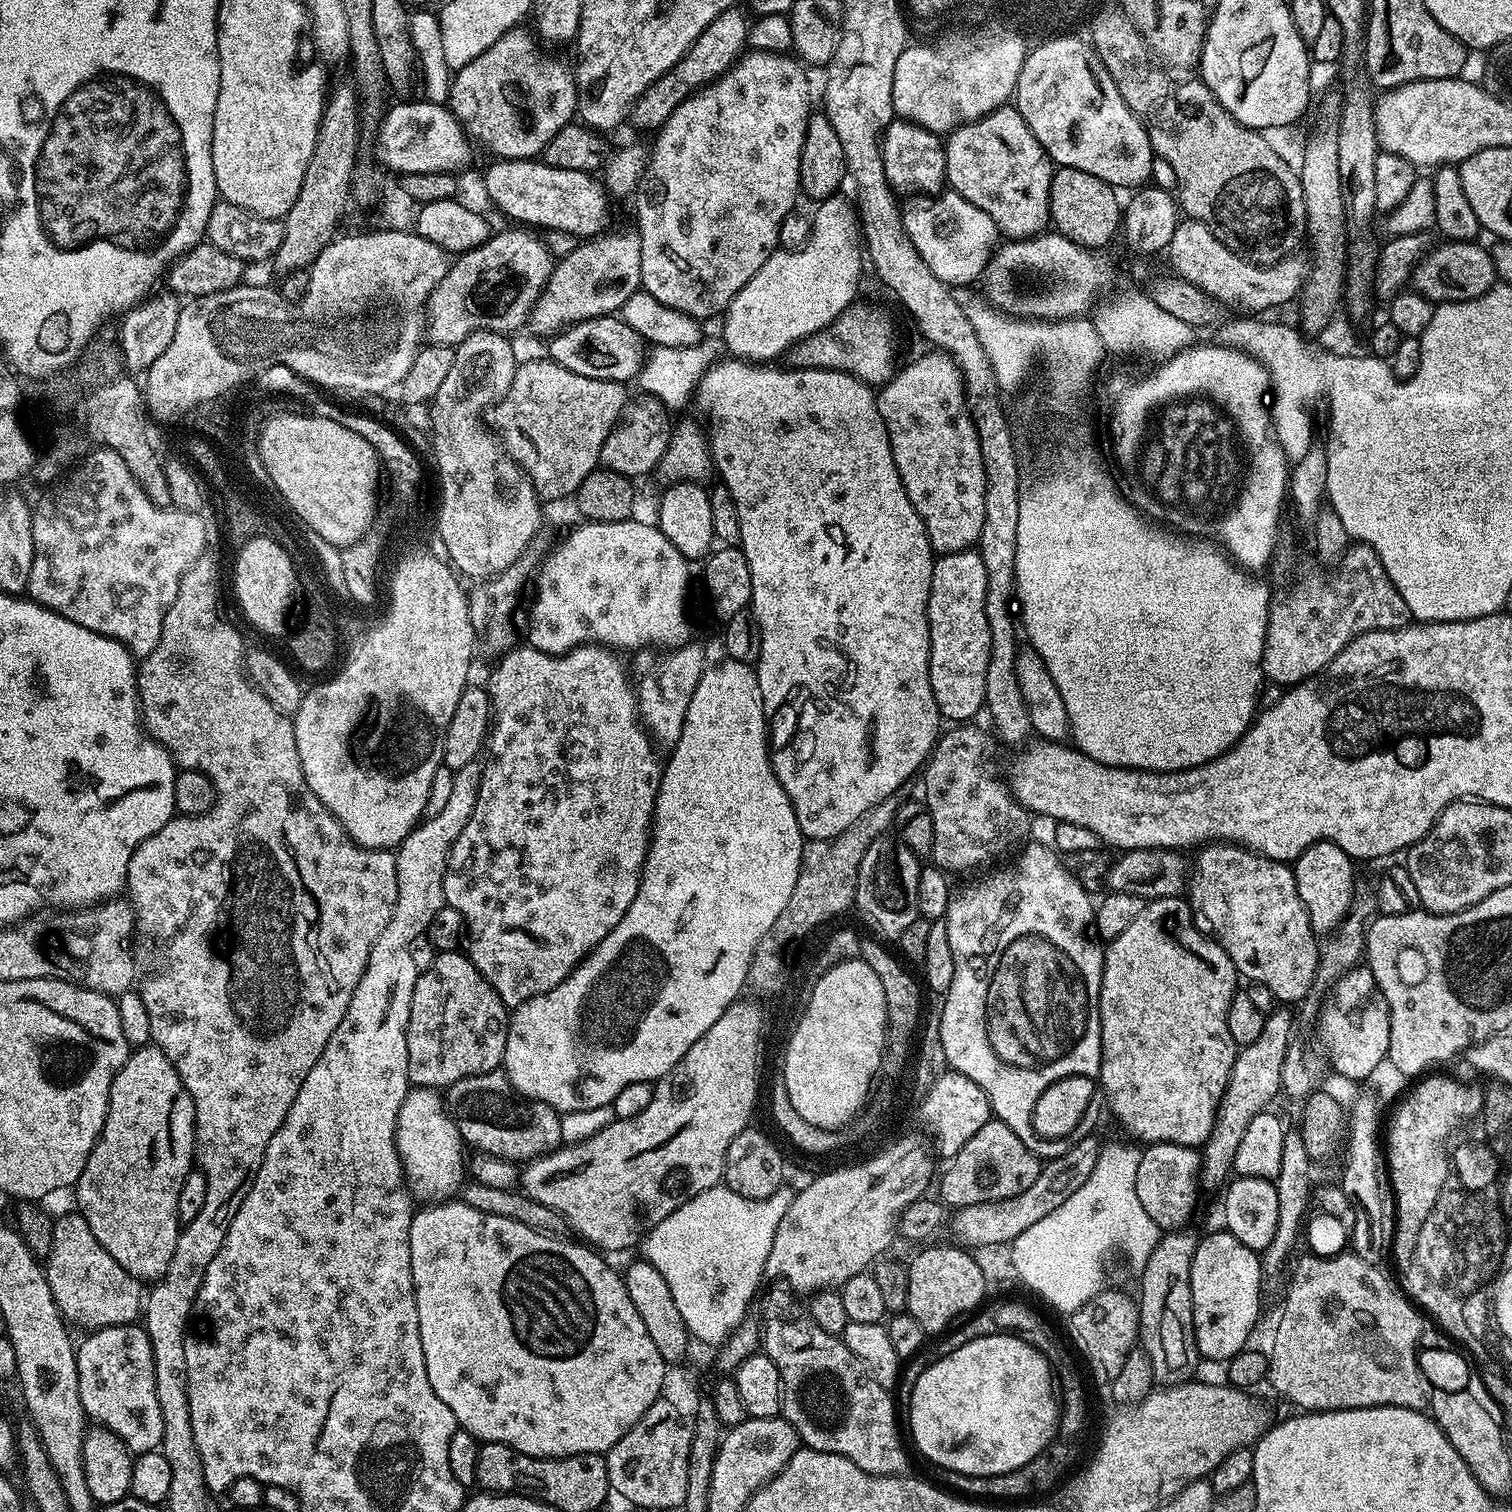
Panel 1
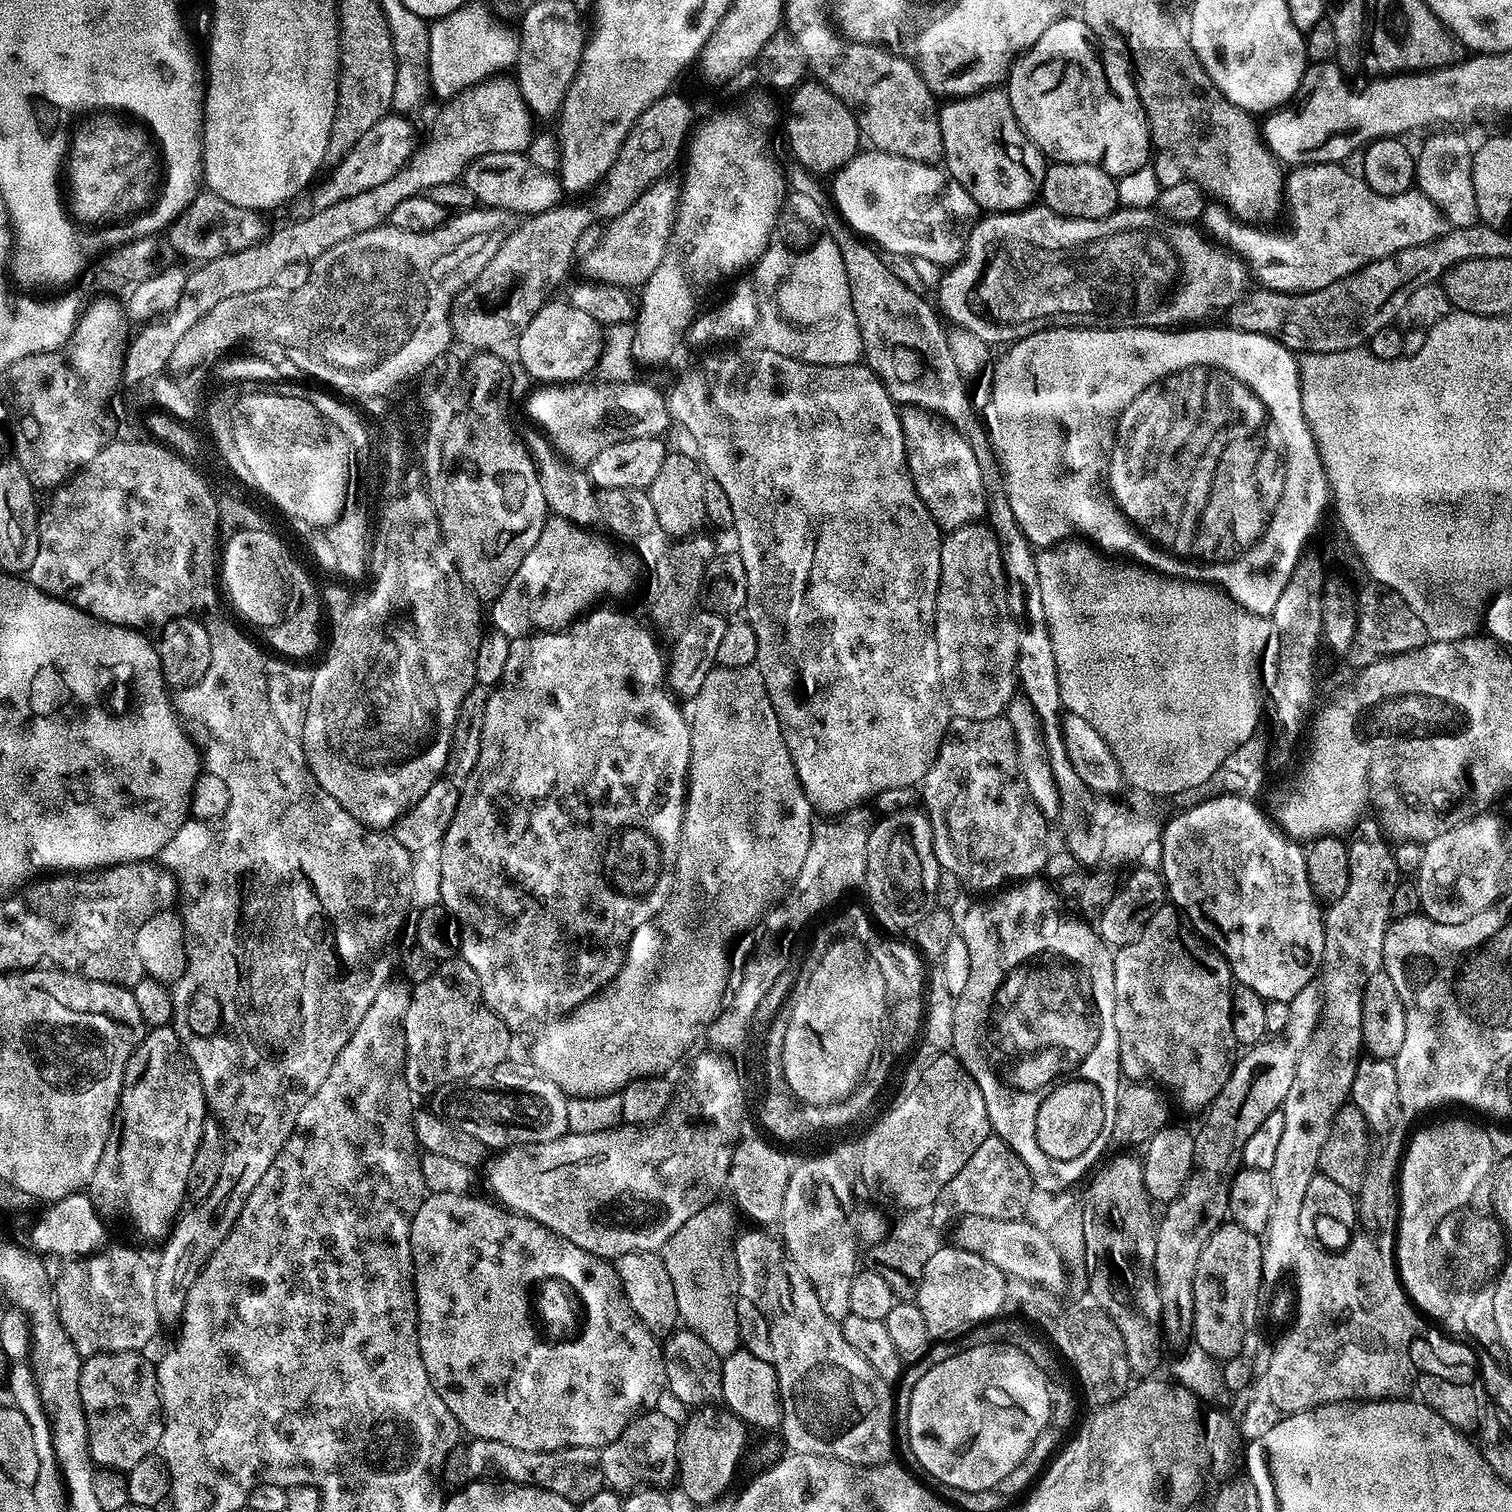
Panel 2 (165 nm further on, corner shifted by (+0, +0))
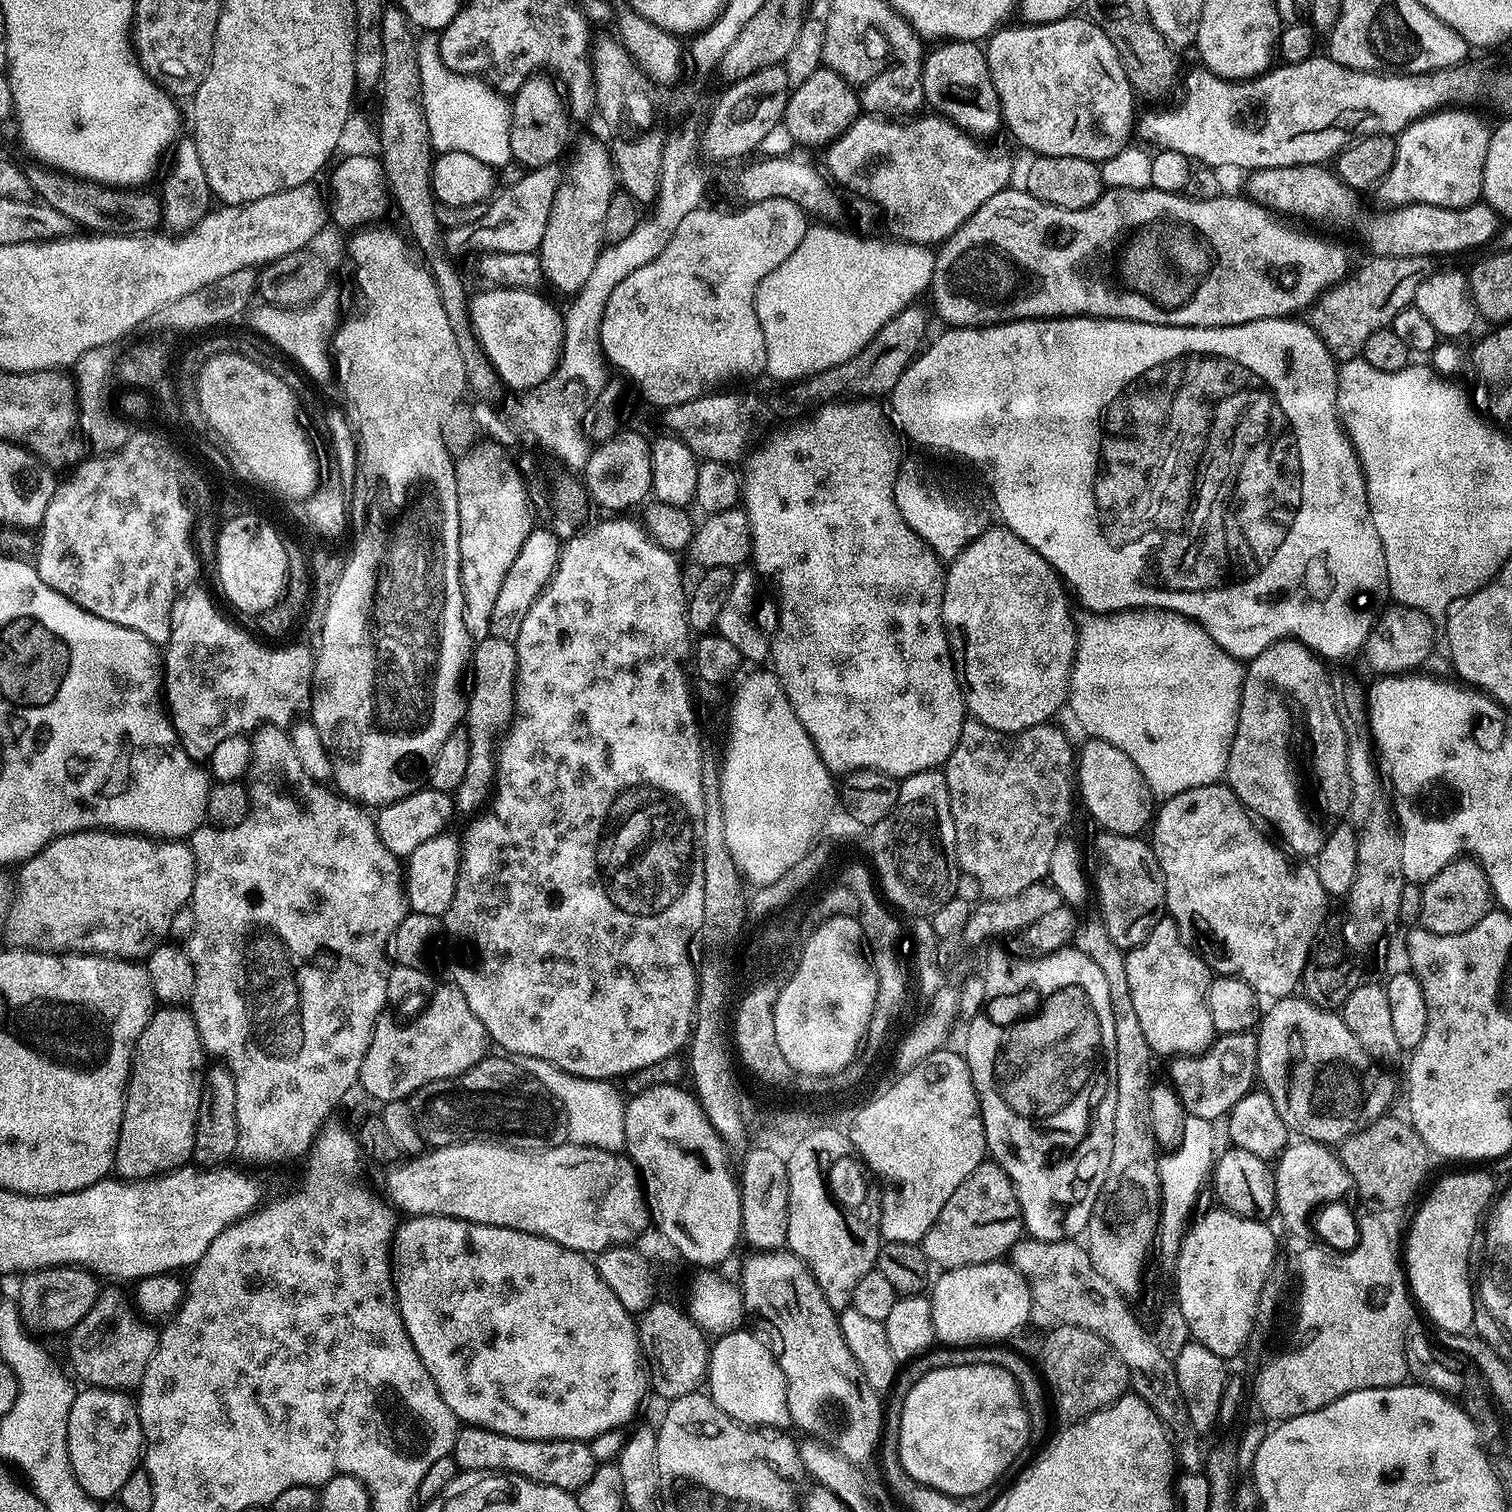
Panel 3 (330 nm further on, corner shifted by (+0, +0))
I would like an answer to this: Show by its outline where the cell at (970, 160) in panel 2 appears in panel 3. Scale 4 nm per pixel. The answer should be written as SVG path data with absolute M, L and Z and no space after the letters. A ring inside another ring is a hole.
M971 40L947 41L925 55L923 94L933 111L948 119L972 138L992 136L1002 128L998 90L990 78L985 49Z

